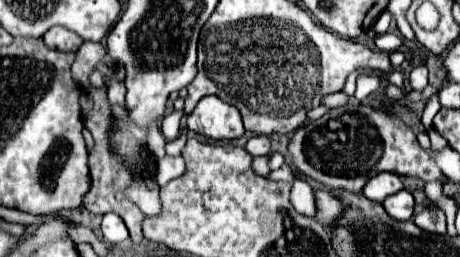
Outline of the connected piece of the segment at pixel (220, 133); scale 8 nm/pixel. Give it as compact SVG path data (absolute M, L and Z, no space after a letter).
M203 97L193 113L187 117L191 131L205 135L209 139L237 139L245 133L241 123L241 113L219 97Z

